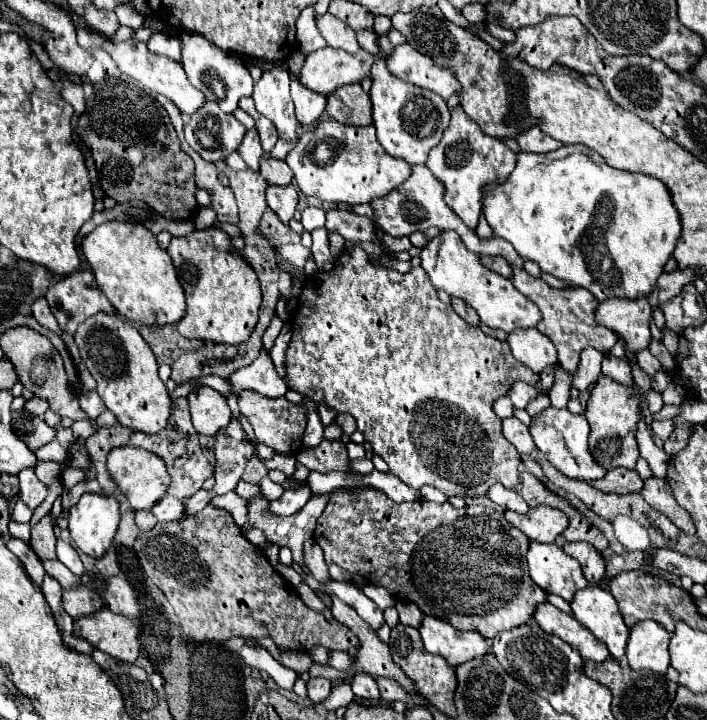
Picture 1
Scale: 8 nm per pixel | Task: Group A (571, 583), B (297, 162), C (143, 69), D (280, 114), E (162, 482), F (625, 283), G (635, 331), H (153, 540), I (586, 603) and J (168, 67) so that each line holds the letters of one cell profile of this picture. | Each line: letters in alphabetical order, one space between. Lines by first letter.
A
B
C J
D
E
F
G
H
I

